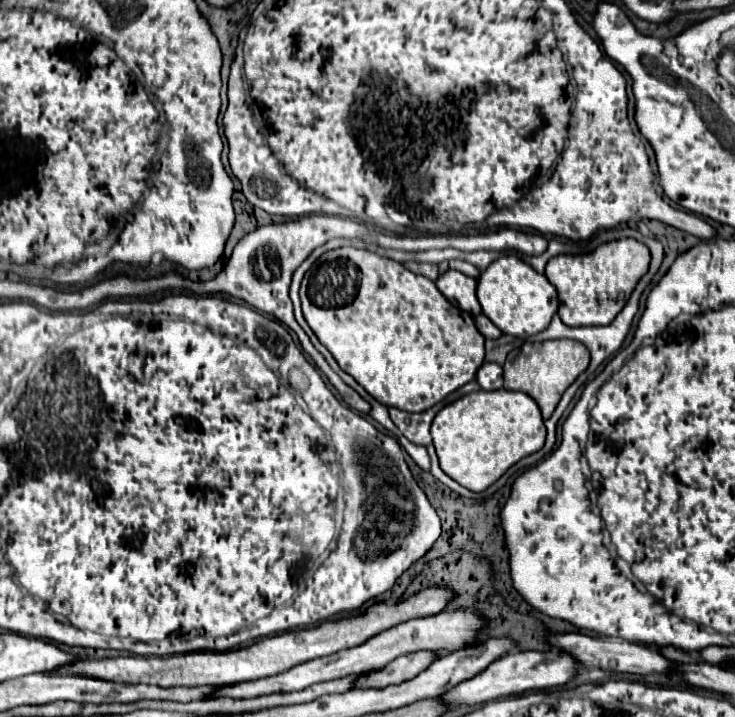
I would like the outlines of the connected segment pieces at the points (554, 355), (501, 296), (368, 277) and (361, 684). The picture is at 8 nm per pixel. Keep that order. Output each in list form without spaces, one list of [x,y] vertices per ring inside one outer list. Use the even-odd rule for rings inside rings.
[[[546,340],[546,342],[528,342],[518,350],[512,350],[503,365],[503,387],[506,390],[520,390],[536,400],[542,410],[542,418],[548,420],[560,402],[564,390],[576,380],[580,372],[586,370],[590,354],[582,342],[576,340]]]
[[[512,254],[500,256],[480,274],[476,294],[482,312],[510,336],[534,336],[546,330],[558,310],[558,294],[548,278]]]
[[[344,246],[344,248],[336,248],[336,250],[330,250],[326,254],[322,254],[312,264],[312,268],[304,274],[304,280],[302,280],[302,286],[300,286],[300,300],[302,300],[302,312],[304,312],[304,318],[306,318],[308,326],[318,336],[318,340],[330,350],[330,354],[336,358],[340,368],[346,374],[350,374],[368,394],[372,394],[378,402],[384,402],[386,406],[396,406],[396,408],[400,408],[404,412],[428,410],[430,406],[434,406],[436,402],[440,402],[448,394],[452,394],[456,388],[460,388],[466,382],[474,380],[476,370],[484,362],[484,336],[476,330],[473,316],[458,310],[456,306],[452,306],[452,302],[448,302],[442,296],[442,292],[436,288],[436,284],[432,280],[428,280],[424,276],[416,276],[410,270],[406,270],[400,262],[394,262],[390,258],[384,258],[384,256],[378,256],[374,252],[352,248],[352,246]]]
[[[416,652],[406,654],[384,666],[384,670],[376,670],[370,674],[360,674],[360,678],[354,680],[354,688],[384,688],[390,684],[400,684],[408,678],[414,678],[424,666],[430,666],[436,660],[432,652]]]

